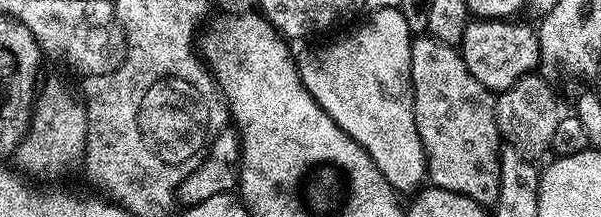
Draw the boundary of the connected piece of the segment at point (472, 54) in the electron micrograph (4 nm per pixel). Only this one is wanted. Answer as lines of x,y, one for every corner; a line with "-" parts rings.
515,18
506,20
479,20
468,23
461,51
465,66
469,66
469,74
481,82
493,93
509,90
521,79
530,76
540,67
539,62
539,34
534,27
518,24

